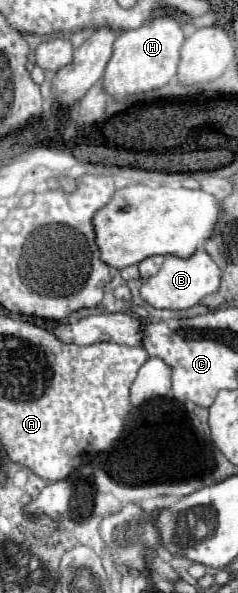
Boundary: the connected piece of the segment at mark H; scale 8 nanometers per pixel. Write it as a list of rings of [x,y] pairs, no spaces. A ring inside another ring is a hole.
[[[160,16],[148,20],[142,28],[120,32],[114,42],[112,58],[108,60],[102,86],[114,100],[124,100],[134,94],[144,94],[162,88],[176,74],[176,64],[180,60],[180,48],[184,44],[182,26],[170,18]]]

